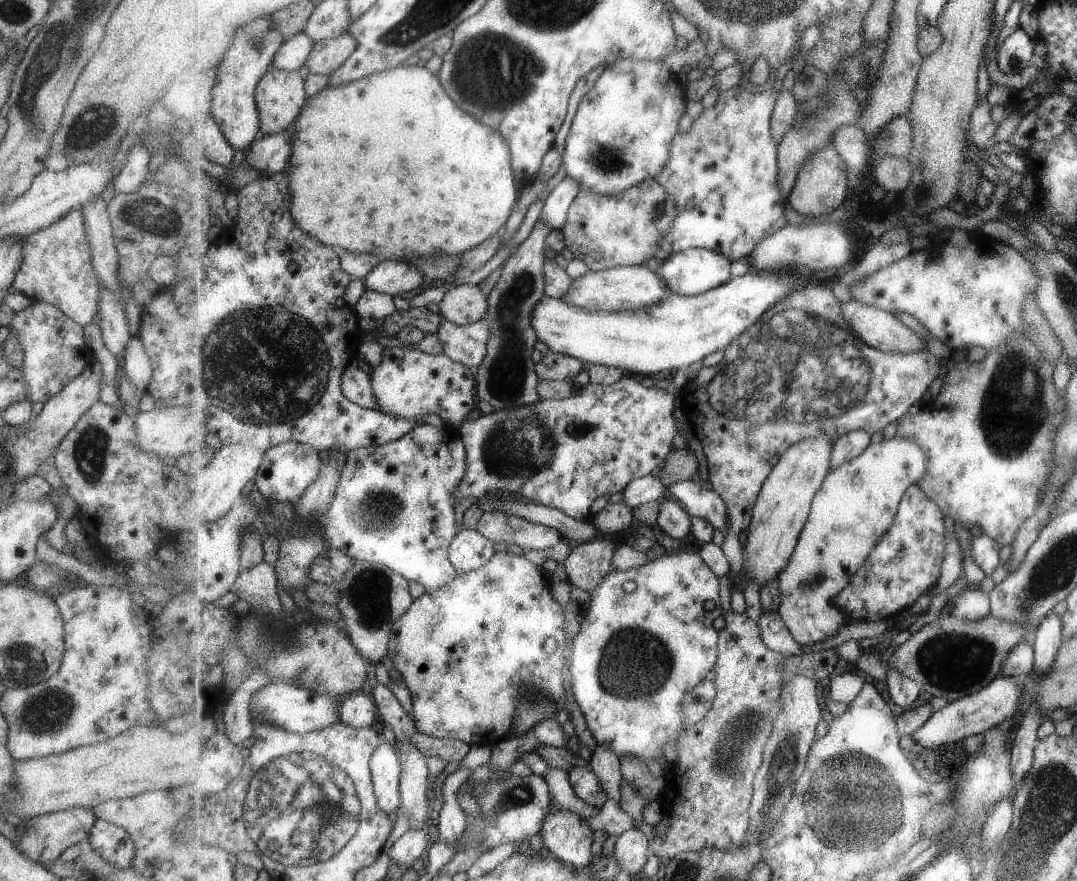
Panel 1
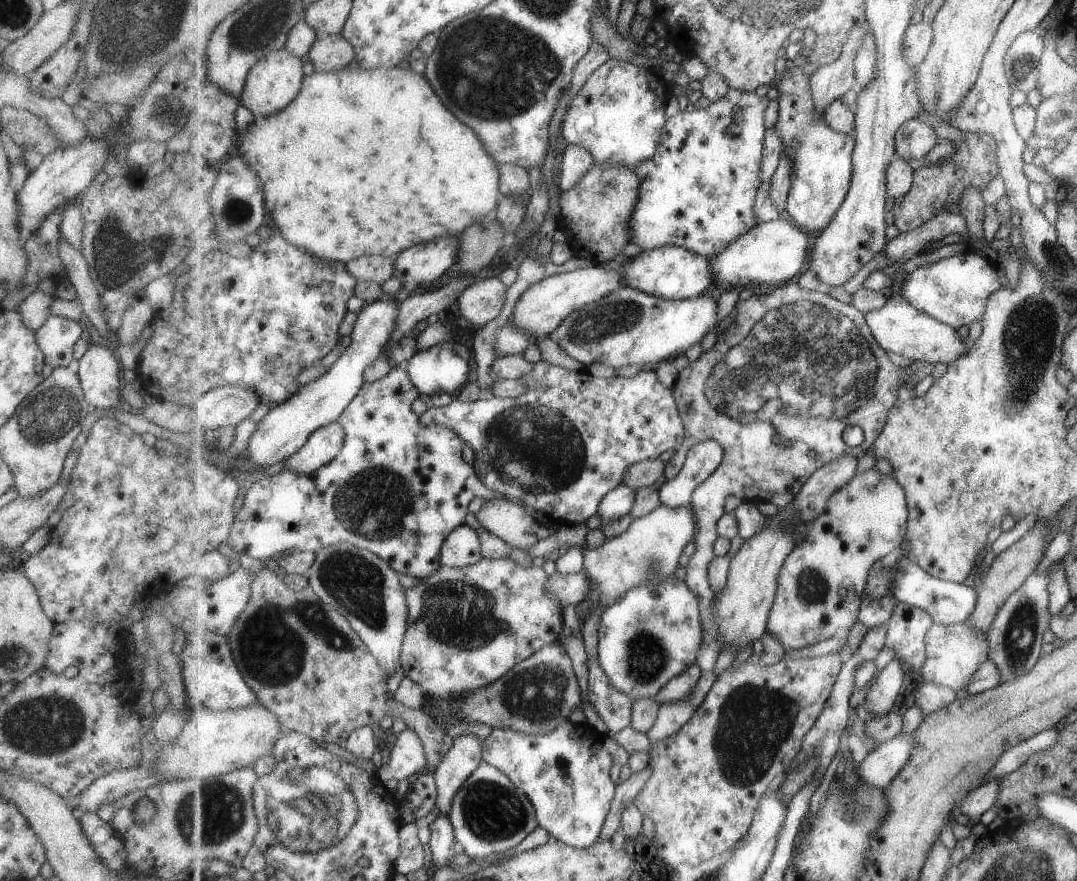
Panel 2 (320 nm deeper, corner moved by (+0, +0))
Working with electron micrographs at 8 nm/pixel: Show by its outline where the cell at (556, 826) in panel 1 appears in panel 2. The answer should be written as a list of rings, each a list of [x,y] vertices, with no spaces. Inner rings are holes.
[[[565,719],[559,728],[556,728],[553,732],[543,734],[527,734],[521,731],[504,728],[493,728],[490,735],[483,740],[482,757],[483,761],[496,766],[499,770],[502,770],[520,789],[525,791],[525,794],[531,799],[531,802],[535,805],[536,813],[538,816],[538,823],[550,835],[551,839],[557,839],[569,846],[584,849],[590,847],[598,838],[604,829],[605,821],[608,820],[610,815],[612,804],[614,802],[616,787],[611,780],[611,768],[613,768],[614,761],[613,755],[606,747],[606,739],[604,735],[595,731],[595,728],[589,725],[589,723],[573,723],[570,719]]]

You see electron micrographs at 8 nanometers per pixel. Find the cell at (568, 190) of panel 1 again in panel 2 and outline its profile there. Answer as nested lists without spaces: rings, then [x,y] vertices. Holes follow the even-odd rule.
[[[568,145],[563,154],[562,174],[559,188],[562,191],[575,186],[581,177],[592,167],[594,156],[587,147],[581,145]]]

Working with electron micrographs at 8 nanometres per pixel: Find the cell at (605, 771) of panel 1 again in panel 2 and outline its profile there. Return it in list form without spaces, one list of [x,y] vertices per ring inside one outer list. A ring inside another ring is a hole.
[[[587,660],[589,700],[605,722],[610,734],[616,735],[631,726],[635,700],[622,693],[603,670],[599,661]]]

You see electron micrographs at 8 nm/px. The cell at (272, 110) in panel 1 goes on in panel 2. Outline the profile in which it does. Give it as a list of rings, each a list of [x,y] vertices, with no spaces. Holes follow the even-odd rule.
[[[286,46],[281,50],[273,51],[249,71],[248,80],[242,92],[242,104],[257,117],[270,117],[280,113],[280,110],[290,105],[299,96],[305,77],[301,57],[293,54]]]

